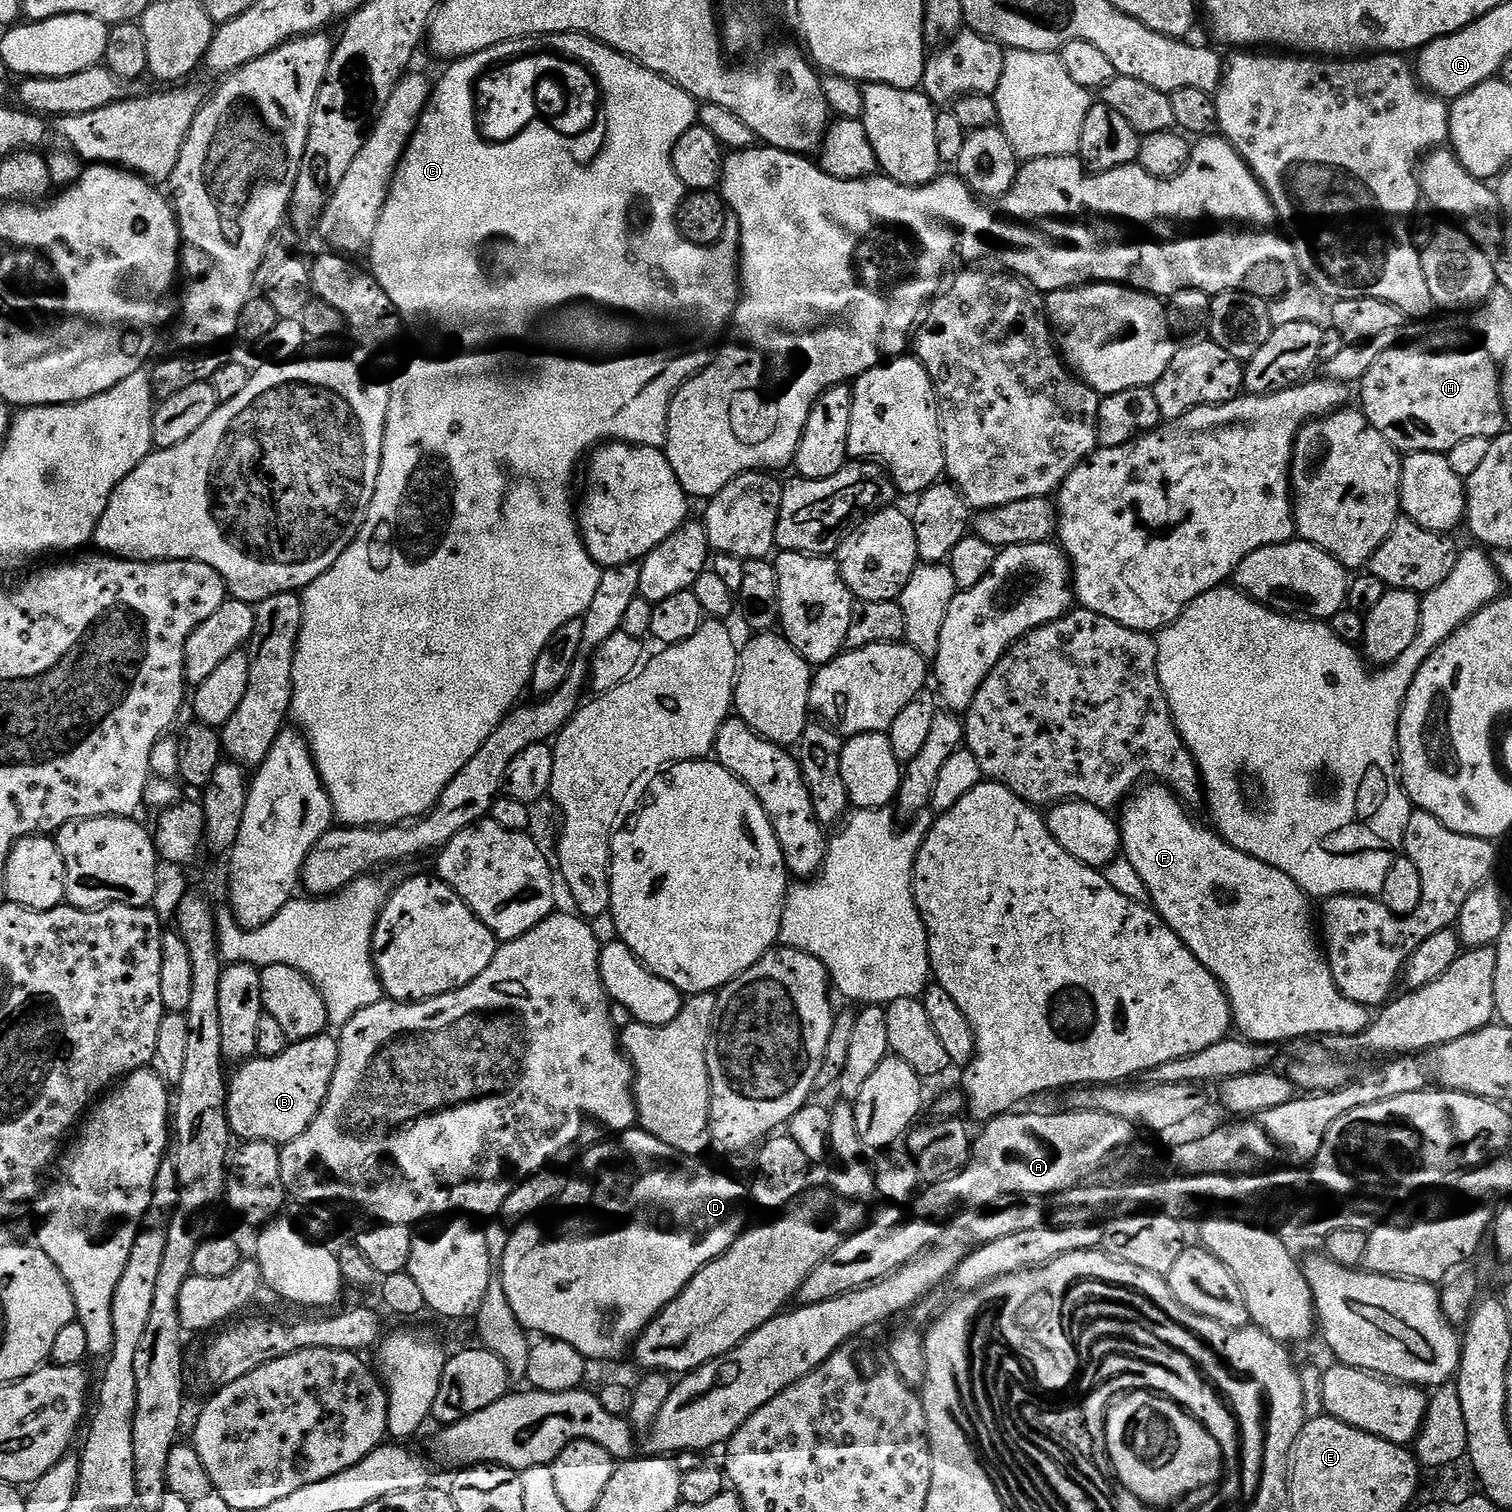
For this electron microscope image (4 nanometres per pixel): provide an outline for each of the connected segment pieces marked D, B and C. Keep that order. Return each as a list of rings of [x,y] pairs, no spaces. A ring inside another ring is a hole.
[[[643,1130],[621,1132],[619,1136],[607,1142],[592,1145],[579,1157],[580,1169],[577,1170],[576,1177],[565,1183],[551,1211],[543,1218],[523,1221],[517,1227],[520,1229],[509,1235],[504,1256],[498,1261],[498,1279],[506,1290],[506,1298],[510,1302],[510,1310],[514,1310],[516,1321],[529,1333],[537,1332],[537,1337],[570,1342],[570,1346],[574,1346],[574,1350],[578,1350],[578,1354],[582,1354],[589,1362],[616,1360],[627,1348],[629,1351],[635,1345],[636,1339],[644,1333],[648,1323],[660,1315],[667,1304],[674,1302],[678,1294],[682,1294],[682,1290],[691,1282],[694,1274],[698,1274],[707,1264],[717,1260],[726,1250],[730,1250],[730,1246],[746,1227],[744,1199],[747,1196],[749,1199],[750,1192],[747,1192],[734,1177],[727,1176],[724,1172],[715,1172],[714,1169],[707,1168],[704,1162],[703,1159],[674,1150],[674,1146],[666,1146],[666,1142],[658,1142],[654,1134]]]
[[[325,1034],[289,1043],[278,1058],[253,1058],[241,1063],[227,1081],[228,1129],[233,1137],[240,1142],[257,1140],[277,1146],[294,1142],[314,1122],[318,1110],[322,1110],[322,1102],[326,1102],[338,1066],[339,1049],[339,1039]]]
[[[557,32],[554,36],[548,36],[548,44],[552,44],[552,48],[556,48],[556,52],[580,52],[580,61],[592,64],[592,68],[596,68],[595,75],[600,76],[600,84],[604,84],[604,96],[608,96],[608,104],[602,104],[602,114],[598,119],[600,128],[595,128],[594,135],[571,140],[571,138],[552,132],[552,128],[547,128],[545,124],[537,122],[536,128],[530,128],[525,136],[515,136],[510,142],[488,144],[480,137],[476,129],[472,80],[476,80],[476,72],[480,72],[480,68],[492,68],[492,64],[496,64],[496,60],[504,60],[504,56],[516,56],[516,52],[520,52],[520,48],[528,48],[528,39],[508,40],[504,44],[487,48],[473,56],[464,56],[461,60],[449,63],[445,67],[448,69],[445,70],[444,77],[440,81],[438,79],[435,81],[428,105],[425,106],[424,113],[420,115],[410,142],[398,162],[392,184],[388,187],[388,197],[382,206],[382,214],[378,218],[378,226],[372,235],[372,243],[366,249],[369,260],[367,263],[370,265],[372,276],[380,283],[382,290],[386,290],[386,294],[390,294],[390,302],[394,302],[396,313],[400,315],[401,321],[405,325],[413,324],[416,328],[433,328],[434,331],[441,332],[446,339],[452,340],[452,345],[449,348],[436,348],[433,352],[424,352],[421,356],[414,357],[393,380],[390,380],[382,462],[374,498],[368,507],[364,525],[361,526],[360,533],[352,539],[347,550],[340,555],[338,562],[334,562],[334,566],[330,566],[330,570],[326,570],[326,574],[322,574],[314,582],[310,582],[302,592],[304,609],[302,610],[302,630],[296,643],[294,666],[292,667],[290,720],[291,723],[297,724],[293,725],[308,741],[308,749],[312,752],[312,760],[316,763],[320,781],[324,784],[324,789],[328,791],[328,797],[332,803],[333,817],[341,825],[350,828],[403,824],[431,812],[432,807],[438,802],[442,790],[446,790],[446,786],[455,778],[458,770],[462,770],[462,766],[466,766],[466,762],[470,762],[470,758],[474,758],[474,754],[478,754],[478,750],[482,750],[482,742],[486,742],[486,738],[490,738],[490,734],[494,734],[494,730],[507,718],[508,713],[521,703],[520,695],[524,691],[526,693],[529,691],[532,682],[534,662],[538,658],[538,654],[542,654],[542,650],[546,650],[546,642],[550,642],[554,630],[558,630],[558,626],[566,626],[566,622],[581,619],[588,611],[590,602],[594,602],[594,594],[598,590],[602,569],[590,558],[588,547],[585,546],[584,538],[580,535],[578,508],[574,500],[572,504],[572,479],[576,476],[576,467],[579,466],[580,459],[582,459],[582,464],[582,461],[593,449],[609,442],[641,444],[647,448],[663,449],[666,444],[666,417],[670,402],[687,380],[695,378],[699,372],[712,363],[714,359],[712,343],[723,334],[724,328],[726,332],[731,325],[732,315],[736,313],[736,304],[740,300],[740,274],[738,271],[740,223],[738,218],[735,216],[734,219],[728,220],[728,233],[724,236],[724,244],[720,244],[720,248],[712,248],[712,252],[704,252],[700,248],[692,248],[692,244],[684,244],[684,240],[680,240],[680,236],[676,236],[676,228],[672,228],[672,208],[676,208],[678,202],[682,202],[686,191],[678,174],[674,174],[672,151],[678,138],[682,138],[682,134],[686,134],[686,130],[690,130],[692,125],[697,123],[698,101],[690,94],[686,94],[686,90],[682,90],[674,82],[670,82],[664,76],[660,76],[648,68],[643,68],[631,56],[615,52],[610,46],[601,44],[600,41],[584,35],[583,32]],[[639,200],[644,200],[645,206],[648,207],[648,217],[644,220],[644,228],[635,228],[632,225],[632,207]]]

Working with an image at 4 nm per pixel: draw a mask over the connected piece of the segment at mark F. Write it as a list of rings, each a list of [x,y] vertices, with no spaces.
[[[1152,782],[1141,787],[1139,791],[1128,797],[1119,813],[1121,816],[1118,816],[1122,856],[1123,859],[1130,862],[1130,866],[1134,866],[1134,870],[1138,870],[1138,878],[1141,884],[1146,886],[1151,907],[1155,908],[1156,913],[1164,919],[1165,924],[1174,930],[1174,934],[1178,934],[1178,938],[1182,938],[1182,942],[1194,954],[1194,958],[1198,958],[1198,962],[1202,962],[1202,966],[1206,966],[1206,970],[1210,970],[1216,976],[1216,981],[1224,987],[1224,993],[1228,995],[1228,1004],[1232,1007],[1232,1022],[1235,1031],[1243,1039],[1251,1040],[1253,1044],[1271,1044],[1273,1046],[1280,1046],[1283,1040],[1296,1040],[1299,1036],[1356,1036],[1359,1032],[1365,1032],[1370,1023],[1369,1009],[1350,1002],[1340,993],[1338,986],[1334,986],[1334,978],[1330,974],[1327,955],[1318,943],[1317,933],[1316,936],[1312,933],[1314,908],[1312,912],[1311,906],[1308,905],[1311,904],[1310,898],[1298,887],[1294,878],[1290,878],[1286,874],[1282,874],[1282,870],[1274,870],[1274,866],[1266,866],[1266,862],[1258,862],[1258,858],[1230,846],[1228,841],[1222,839],[1211,827],[1208,827],[1209,829],[1203,828],[1198,821],[1191,820],[1187,811],[1189,812],[1189,809],[1185,807],[1180,797],[1171,788],[1159,782]]]

